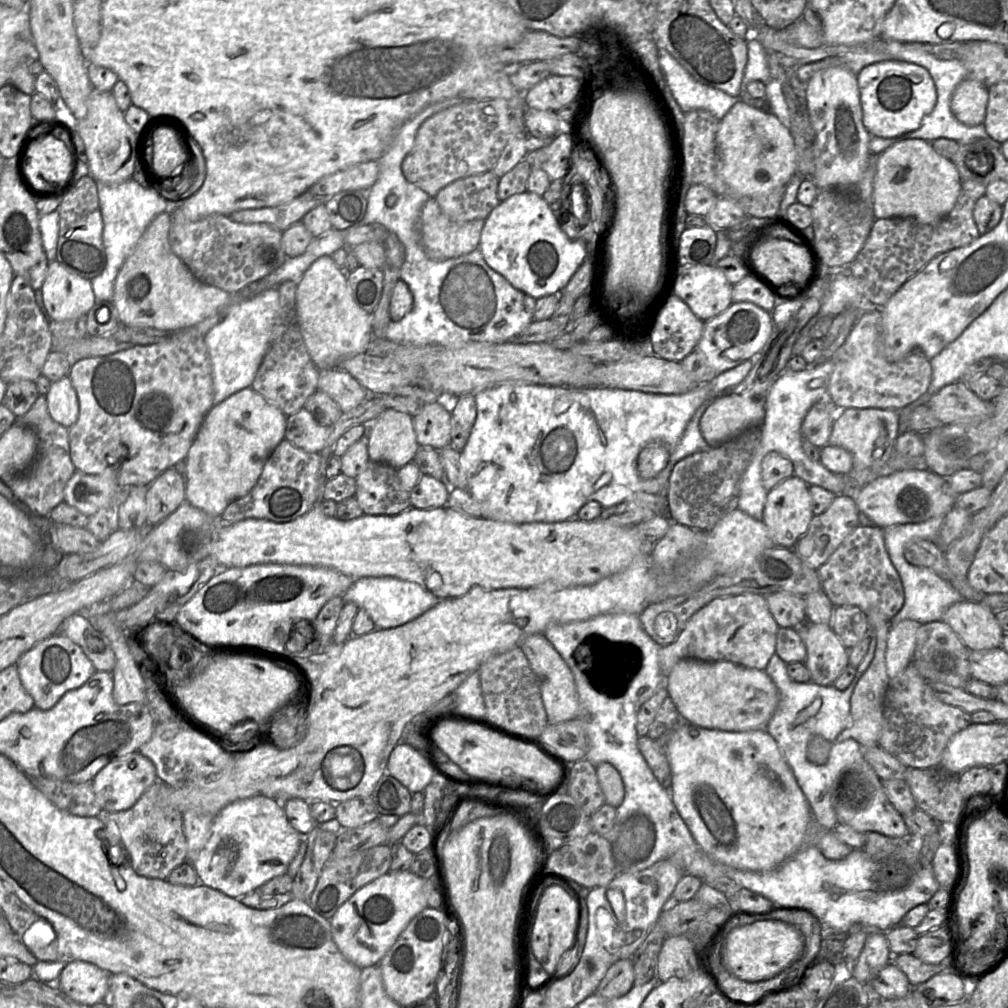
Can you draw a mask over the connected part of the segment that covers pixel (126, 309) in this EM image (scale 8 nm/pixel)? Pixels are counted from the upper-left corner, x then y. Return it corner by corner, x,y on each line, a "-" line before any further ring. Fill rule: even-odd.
164,211
154,217
117,275
113,304
123,325
181,331
194,327
232,300
233,293
198,280
172,251
170,227
170,212

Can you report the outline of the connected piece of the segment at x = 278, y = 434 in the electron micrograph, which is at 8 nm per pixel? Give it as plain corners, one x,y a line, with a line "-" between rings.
251,387
215,405
185,459
185,500
211,517
220,517
232,501
244,497
254,487
266,460
285,438
286,426
286,414

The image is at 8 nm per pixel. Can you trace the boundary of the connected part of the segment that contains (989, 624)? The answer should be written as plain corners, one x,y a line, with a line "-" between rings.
960,599
946,610
941,621
953,629
970,651
1002,647
1005,632
995,612
980,602

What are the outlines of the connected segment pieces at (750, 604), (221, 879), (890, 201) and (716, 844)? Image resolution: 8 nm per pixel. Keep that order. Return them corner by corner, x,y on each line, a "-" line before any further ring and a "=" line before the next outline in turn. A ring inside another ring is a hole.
749,593
716,598
690,617
675,641
659,648
663,685
675,664
686,658
730,661
741,666
765,670
770,658
776,653
778,629
766,597
=
258,795
232,802
214,816
210,837
197,859
191,864
198,875
199,883
231,898
242,898
272,878
285,874
300,843
301,834
290,824
283,804
275,799
=
908,139
895,143
877,158
871,207
876,219
912,218
935,225
953,209
962,181
955,165
935,152
930,142
=
681,720
671,732
666,753
672,772
672,800
695,841
712,859
739,870
767,871
805,846
813,822
810,804
779,745
765,728
727,731

